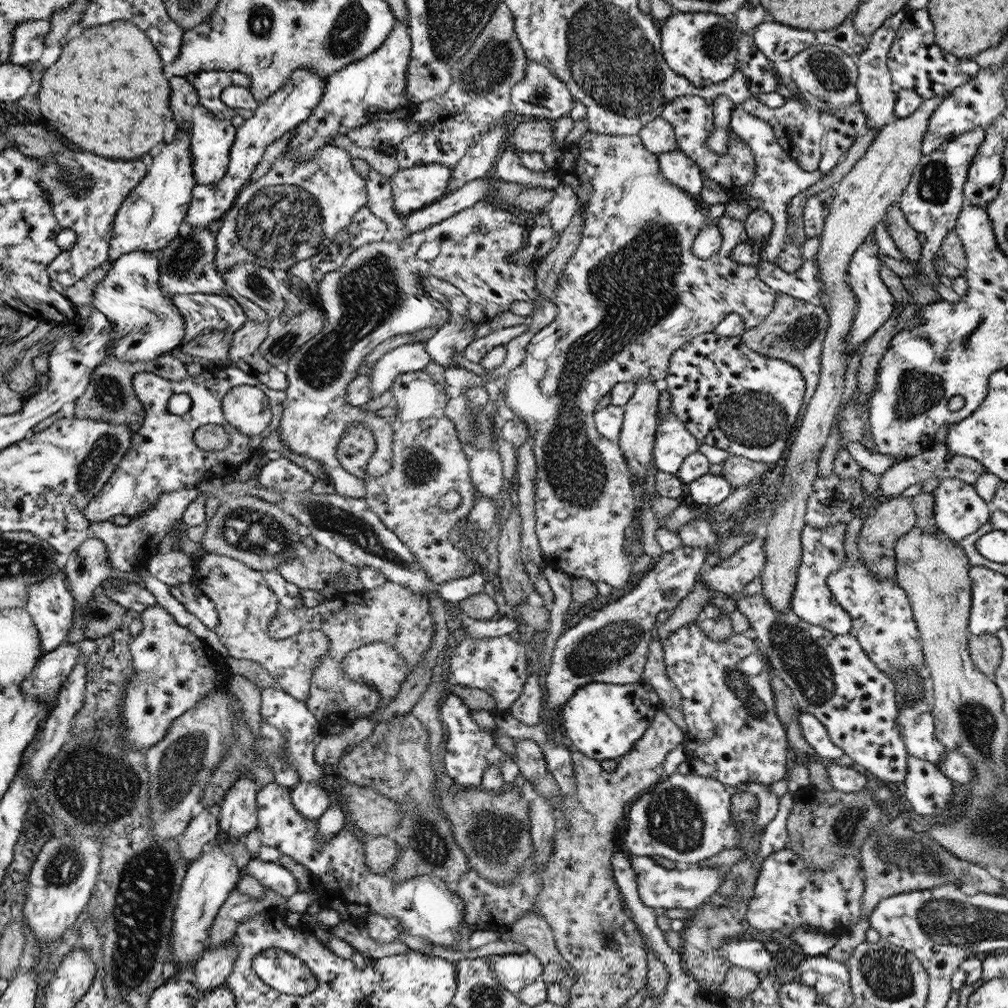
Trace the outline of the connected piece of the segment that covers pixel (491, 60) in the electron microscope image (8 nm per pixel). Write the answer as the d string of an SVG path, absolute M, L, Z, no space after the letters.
M503 2L491 16L481 34L476 37L468 52L452 65L452 83L440 97L443 113L426 121L426 127L404 137L395 157L400 169L409 169L430 163L454 168L469 148L507 113L511 113L511 92L514 84L524 80L529 58L514 29L513 16Z

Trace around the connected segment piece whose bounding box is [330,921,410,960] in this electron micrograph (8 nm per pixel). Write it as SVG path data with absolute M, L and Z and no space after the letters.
M345 921L332 927L332 935L346 940L354 950L369 959L407 953L409 947L401 941L379 943L373 939L364 923Z

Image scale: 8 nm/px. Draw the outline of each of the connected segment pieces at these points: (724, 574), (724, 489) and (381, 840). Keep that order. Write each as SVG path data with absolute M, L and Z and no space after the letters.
M763 533L754 536L752 541L742 545L738 552L716 566L702 568L698 579L702 579L716 593L726 596L739 593L756 576L761 576L764 570L766 564L764 540L766 536Z
M708 473L688 483L688 494L693 503L702 506L721 504L730 496L732 489L733 486L722 474Z
M387 836L369 837L363 846L365 865L372 874L385 874L394 867L399 854L398 844Z

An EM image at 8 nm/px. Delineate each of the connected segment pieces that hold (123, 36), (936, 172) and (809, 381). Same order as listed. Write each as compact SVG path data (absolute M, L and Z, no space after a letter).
M126 20L88 27L78 38L63 46L56 64L41 70L36 112L42 112L48 120L52 120L62 136L70 138L88 152L98 152L98 156L132 160L148 154L164 140L166 124L174 120L170 110L170 84L154 46L141 28Z
M974 127L942 143L933 153L922 155L917 168L914 168L908 186L898 201L908 223L917 230L917 233L924 234L928 239L922 247L919 268L920 275L931 288L940 283L933 266L935 255L940 251L948 232L955 229L958 216L965 206L963 190L968 169L984 138L986 138L986 128Z
M784 294L775 296L772 312L758 326L745 330L741 337L750 349L798 368L805 379L804 402L808 404L820 381L822 342L828 330L828 312L814 301L798 300Z

